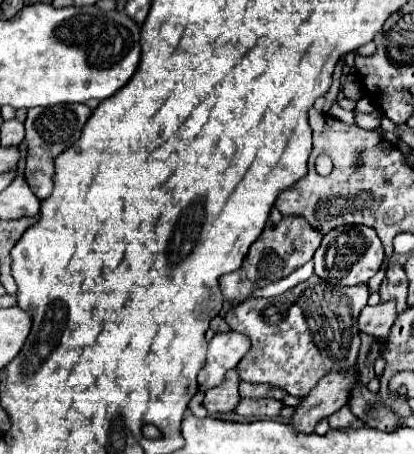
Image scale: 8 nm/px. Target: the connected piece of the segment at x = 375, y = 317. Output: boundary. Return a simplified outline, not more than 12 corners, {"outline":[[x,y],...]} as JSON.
{"outline":[[394,301],[366,305],[360,331],[386,337],[398,317]]}

